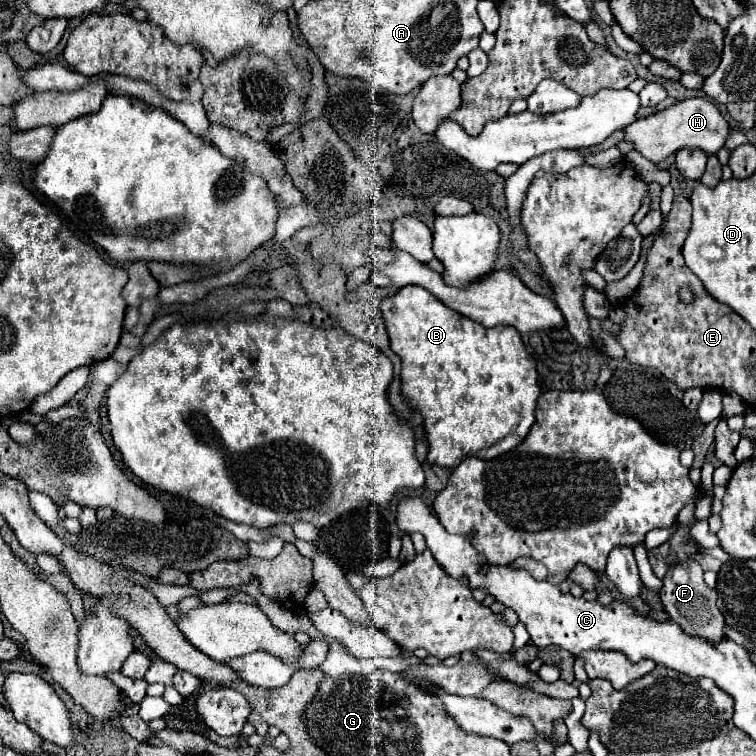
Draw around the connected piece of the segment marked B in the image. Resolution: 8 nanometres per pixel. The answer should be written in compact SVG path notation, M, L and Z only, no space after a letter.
M403 286L399 288L393 296L385 296L381 298L379 302L379 312L385 320L385 326L387 326L387 332L389 332L389 338L391 338L391 350L401 358L403 362L403 370L401 370L401 392L403 392L403 400L405 404L419 412L423 416L423 426L425 426L425 432L427 432L427 442L429 442L429 454L427 454L427 460L433 462L433 464L439 464L439 466L445 466L445 468L455 468L463 458L467 456L475 456L475 458L497 458L499 454L511 450L511 446L517 446L519 442L523 442L523 438L527 436L527 430L533 426L535 422L535 406L537 406L537 398L541 394L541 388L539 388L539 382L537 382L537 368L535 368L535 360L533 356L527 352L521 336L517 330L511 330L511 326L493 326L493 328L485 328L481 326L479 322L471 320L471 318L465 318L447 308L441 300L437 300L433 294L429 294L427 290L421 290L421 286Z

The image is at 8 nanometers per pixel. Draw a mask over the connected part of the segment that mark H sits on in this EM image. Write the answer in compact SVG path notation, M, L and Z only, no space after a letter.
M689 98L683 102L677 102L643 120L635 120L625 128L625 140L631 140L635 148L653 164L665 162L671 154L675 154L685 146L701 148L707 154L717 154L725 146L727 136L729 136L727 120L723 118L715 102L707 98Z

